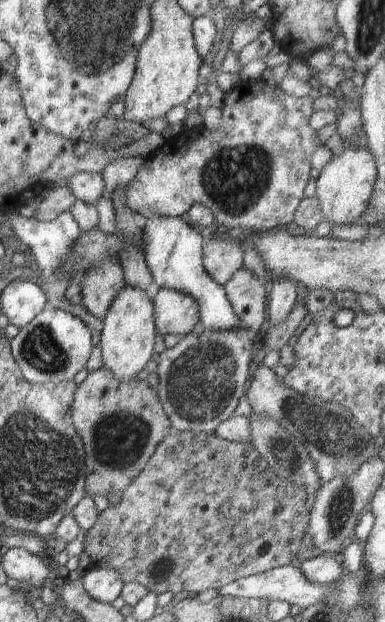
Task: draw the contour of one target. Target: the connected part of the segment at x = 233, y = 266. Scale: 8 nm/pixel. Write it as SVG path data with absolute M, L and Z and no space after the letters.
M229 232L216 235L209 242L203 241L203 266L207 274L221 286L227 284L239 268L243 267L242 244L230 237Z

